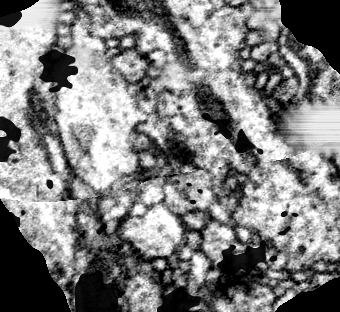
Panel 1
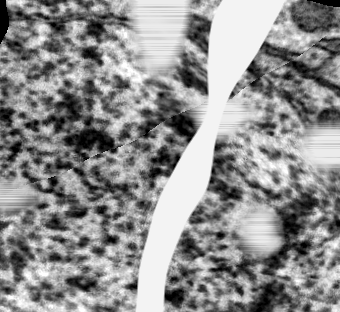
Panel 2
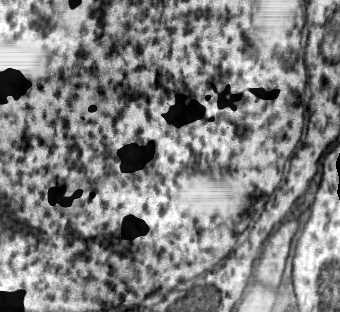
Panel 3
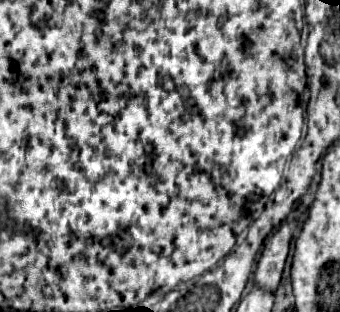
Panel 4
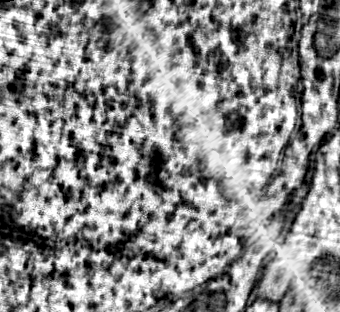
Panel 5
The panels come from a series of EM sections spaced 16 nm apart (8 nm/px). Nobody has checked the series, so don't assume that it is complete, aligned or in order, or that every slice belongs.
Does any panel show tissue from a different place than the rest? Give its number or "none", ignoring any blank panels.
1

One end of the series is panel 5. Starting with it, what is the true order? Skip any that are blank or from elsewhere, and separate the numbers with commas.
5, 4, 3, 2

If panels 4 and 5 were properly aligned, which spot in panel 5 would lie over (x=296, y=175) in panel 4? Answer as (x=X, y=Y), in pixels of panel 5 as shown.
(x=290, y=167)

